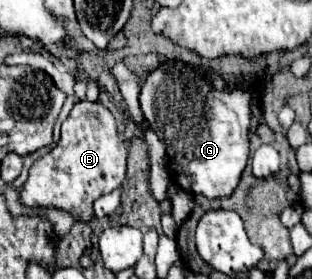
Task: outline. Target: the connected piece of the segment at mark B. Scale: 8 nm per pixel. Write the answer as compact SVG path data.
M81 101L77 103L69 117L61 125L61 139L53 151L43 155L33 163L29 169L29 177L21 189L19 201L21 205L27 207L47 207L47 209L61 209L67 211L75 217L75 221L89 223L95 219L93 213L93 203L101 197L117 189L125 181L125 171L127 171L127 147L125 141L117 133L117 123L115 117L109 113L109 109L101 103L91 103L91 101Z

